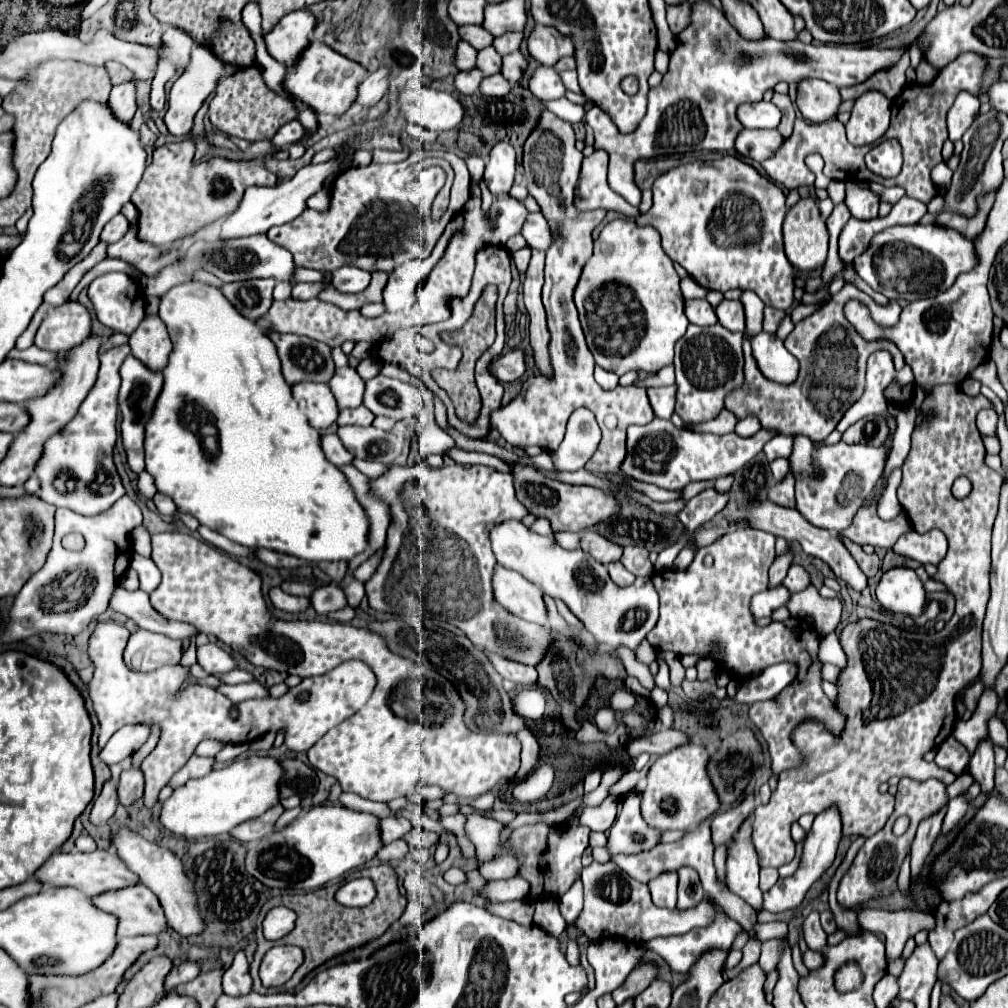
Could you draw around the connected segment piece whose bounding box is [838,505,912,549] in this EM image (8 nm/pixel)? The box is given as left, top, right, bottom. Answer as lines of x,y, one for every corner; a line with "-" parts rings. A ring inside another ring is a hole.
876,505
868,507
868,509
860,509
852,521
852,525
844,531
838,533
838,537
848,537
850,541
858,543
858,545
874,545
874,547
886,547
890,549
896,539
906,533
910,527
908,519
904,515
898,515
892,521
882,521
876,515

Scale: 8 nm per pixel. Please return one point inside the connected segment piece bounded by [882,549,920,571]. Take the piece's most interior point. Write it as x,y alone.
891,560

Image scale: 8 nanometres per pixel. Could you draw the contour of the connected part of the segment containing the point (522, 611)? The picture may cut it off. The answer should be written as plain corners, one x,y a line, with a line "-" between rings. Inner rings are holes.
496,565
492,575
492,589
496,601
508,609
508,613
530,621
530,623
542,623
546,615
542,591
538,585
524,579
520,573
504,569
502,565

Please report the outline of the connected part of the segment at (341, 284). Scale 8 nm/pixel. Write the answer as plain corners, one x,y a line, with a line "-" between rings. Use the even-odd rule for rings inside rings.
340,267
332,273
330,281
340,293
360,293
370,283
370,273
356,267

